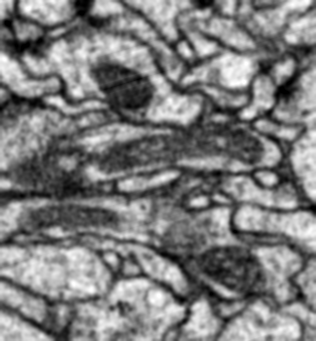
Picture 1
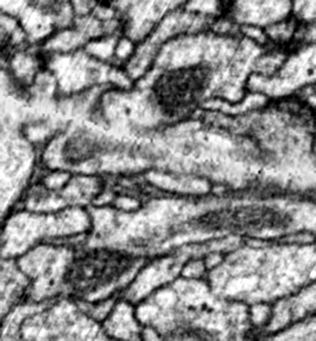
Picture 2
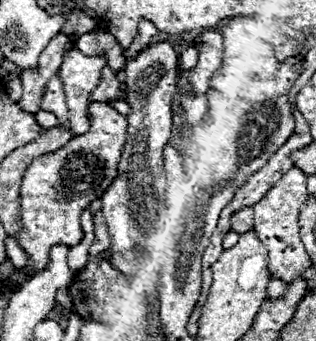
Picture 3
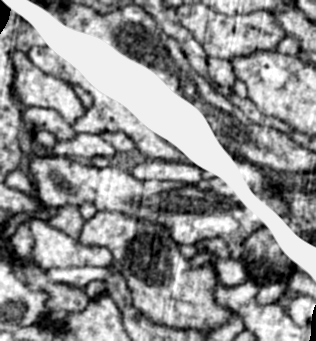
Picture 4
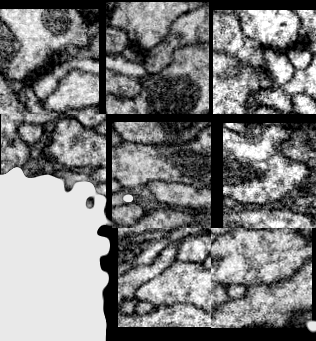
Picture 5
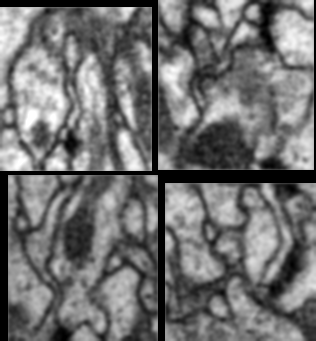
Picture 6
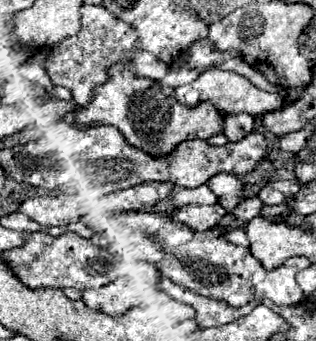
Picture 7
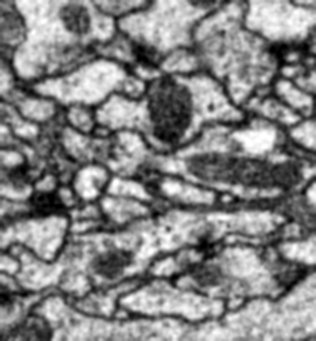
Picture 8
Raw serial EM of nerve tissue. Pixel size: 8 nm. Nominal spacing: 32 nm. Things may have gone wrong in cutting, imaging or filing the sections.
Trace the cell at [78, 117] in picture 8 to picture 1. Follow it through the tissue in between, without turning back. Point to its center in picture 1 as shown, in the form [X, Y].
[229, 101]

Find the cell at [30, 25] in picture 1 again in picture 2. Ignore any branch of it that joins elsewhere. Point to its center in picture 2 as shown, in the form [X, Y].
[281, 33]

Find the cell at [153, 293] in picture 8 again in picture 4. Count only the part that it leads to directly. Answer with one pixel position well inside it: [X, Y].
[222, 36]

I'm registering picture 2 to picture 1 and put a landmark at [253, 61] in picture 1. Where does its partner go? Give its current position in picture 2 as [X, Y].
[54, 60]

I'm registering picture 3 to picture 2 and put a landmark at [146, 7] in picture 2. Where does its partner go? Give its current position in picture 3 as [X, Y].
[1, 133]

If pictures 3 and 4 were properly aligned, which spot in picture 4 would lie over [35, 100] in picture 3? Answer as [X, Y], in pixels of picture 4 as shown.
[74, 298]

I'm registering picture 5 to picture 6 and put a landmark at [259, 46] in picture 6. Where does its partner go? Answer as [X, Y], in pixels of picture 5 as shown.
[267, 58]

